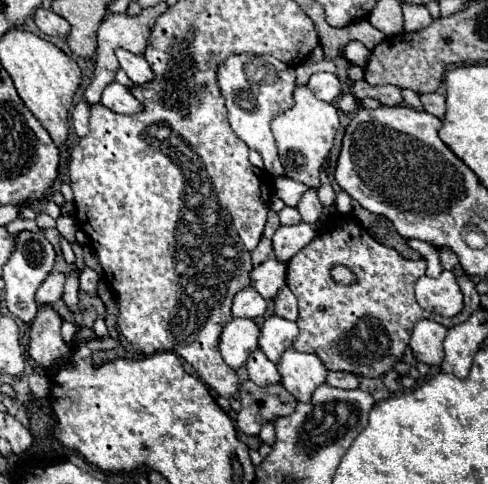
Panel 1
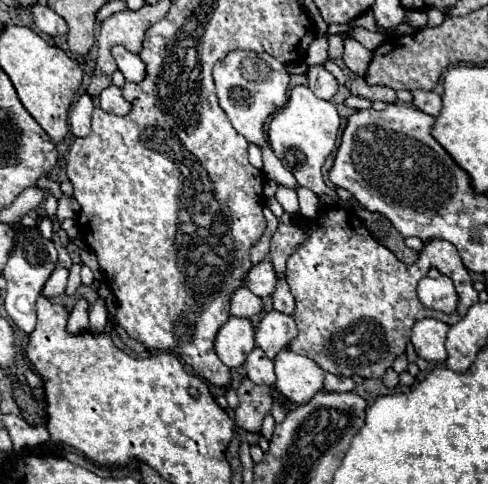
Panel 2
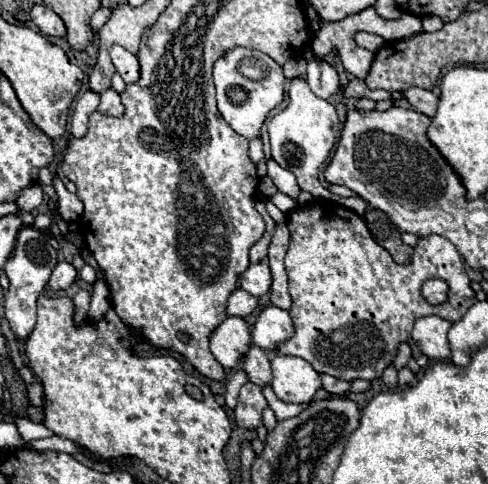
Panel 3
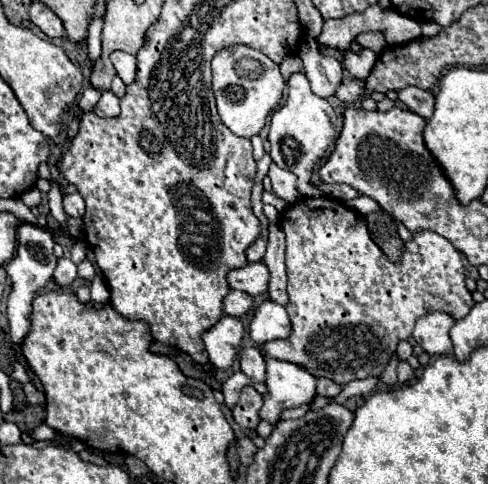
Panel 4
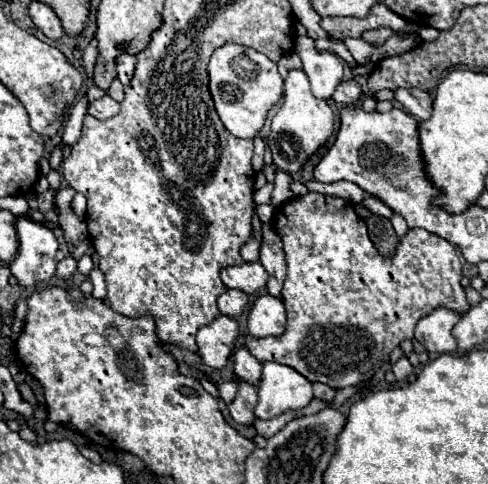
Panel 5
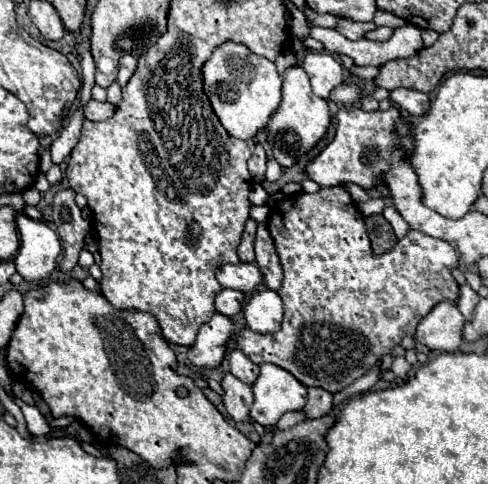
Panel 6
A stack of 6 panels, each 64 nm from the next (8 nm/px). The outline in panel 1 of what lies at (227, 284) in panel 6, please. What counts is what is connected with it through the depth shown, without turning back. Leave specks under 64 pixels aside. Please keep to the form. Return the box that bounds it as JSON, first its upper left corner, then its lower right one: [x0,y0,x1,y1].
[250,258,286,298]

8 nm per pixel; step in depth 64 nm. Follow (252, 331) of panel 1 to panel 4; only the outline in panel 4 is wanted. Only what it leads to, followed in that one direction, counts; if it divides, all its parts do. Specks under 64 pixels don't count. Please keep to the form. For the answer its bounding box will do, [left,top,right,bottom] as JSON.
[202,316,244,370]

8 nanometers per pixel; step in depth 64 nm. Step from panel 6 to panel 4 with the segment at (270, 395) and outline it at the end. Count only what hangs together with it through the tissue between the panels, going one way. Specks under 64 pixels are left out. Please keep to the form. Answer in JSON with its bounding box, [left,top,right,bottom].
[260,360,316,422]

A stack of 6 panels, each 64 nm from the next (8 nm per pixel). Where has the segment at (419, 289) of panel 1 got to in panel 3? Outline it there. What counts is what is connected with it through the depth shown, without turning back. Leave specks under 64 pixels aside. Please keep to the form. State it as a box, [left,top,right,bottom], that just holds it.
[424,279,448,304]

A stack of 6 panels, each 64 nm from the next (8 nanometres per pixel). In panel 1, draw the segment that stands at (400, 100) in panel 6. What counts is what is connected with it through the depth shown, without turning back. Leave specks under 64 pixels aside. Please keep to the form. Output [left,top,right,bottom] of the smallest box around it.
[420,92,446,118]

